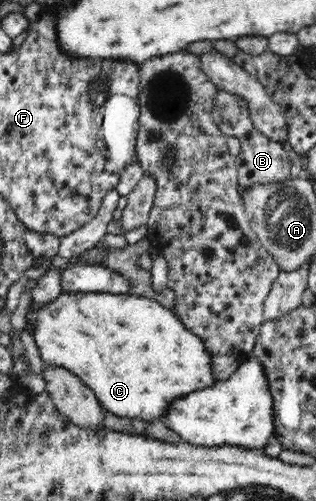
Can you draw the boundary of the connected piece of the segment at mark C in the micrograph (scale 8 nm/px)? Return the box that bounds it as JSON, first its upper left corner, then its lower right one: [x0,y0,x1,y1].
[26,292,215,422]

